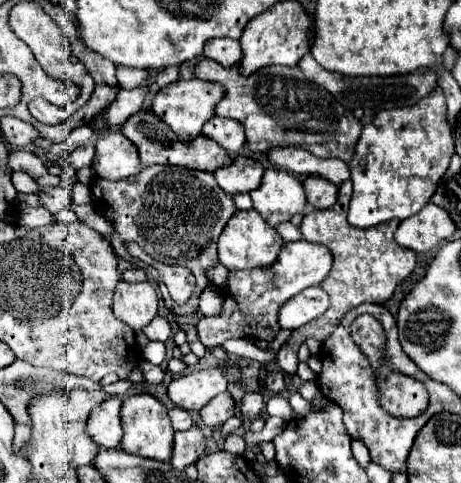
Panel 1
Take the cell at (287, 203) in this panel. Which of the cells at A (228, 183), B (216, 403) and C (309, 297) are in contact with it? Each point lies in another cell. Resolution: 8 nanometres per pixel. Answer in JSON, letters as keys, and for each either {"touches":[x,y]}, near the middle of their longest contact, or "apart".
{"A":{"touches":[259,183]},"B":"apart","C":"apart"}

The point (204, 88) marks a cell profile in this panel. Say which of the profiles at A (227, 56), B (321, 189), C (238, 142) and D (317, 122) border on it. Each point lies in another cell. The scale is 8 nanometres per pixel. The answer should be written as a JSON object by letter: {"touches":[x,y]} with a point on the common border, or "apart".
{"A":"apart","B":"apart","C":{"touches":[205,123]},"D":{"touches":[220,86]}}

